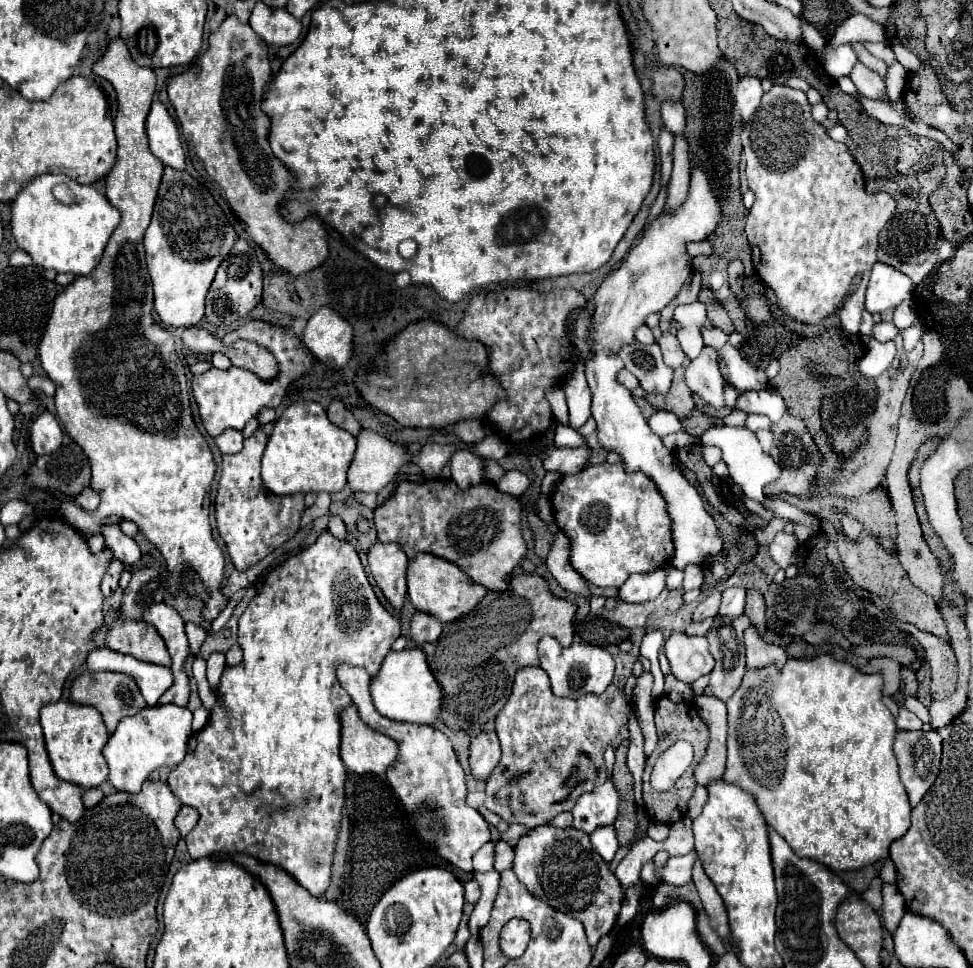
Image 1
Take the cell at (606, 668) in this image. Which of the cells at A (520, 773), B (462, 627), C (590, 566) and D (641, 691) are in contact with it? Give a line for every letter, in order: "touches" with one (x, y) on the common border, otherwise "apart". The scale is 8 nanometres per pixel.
A: touches (570, 697)
B: touches (556, 640)
C: apart
D: apart

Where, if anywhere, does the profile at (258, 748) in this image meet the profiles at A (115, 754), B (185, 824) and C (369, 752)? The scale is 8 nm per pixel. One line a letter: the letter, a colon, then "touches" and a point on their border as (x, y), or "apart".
A: touches (185, 752)
B: touches (198, 817)
C: touches (339, 737)

